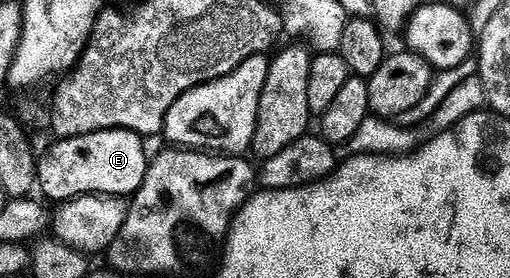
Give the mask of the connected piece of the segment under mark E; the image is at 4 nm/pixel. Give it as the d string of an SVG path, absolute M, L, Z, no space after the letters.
M103 129L81 137L65 137L55 143L38 161L38 189L52 203L89 195L127 198L136 194L146 179L150 153L144 150L145 138L129 129Z

